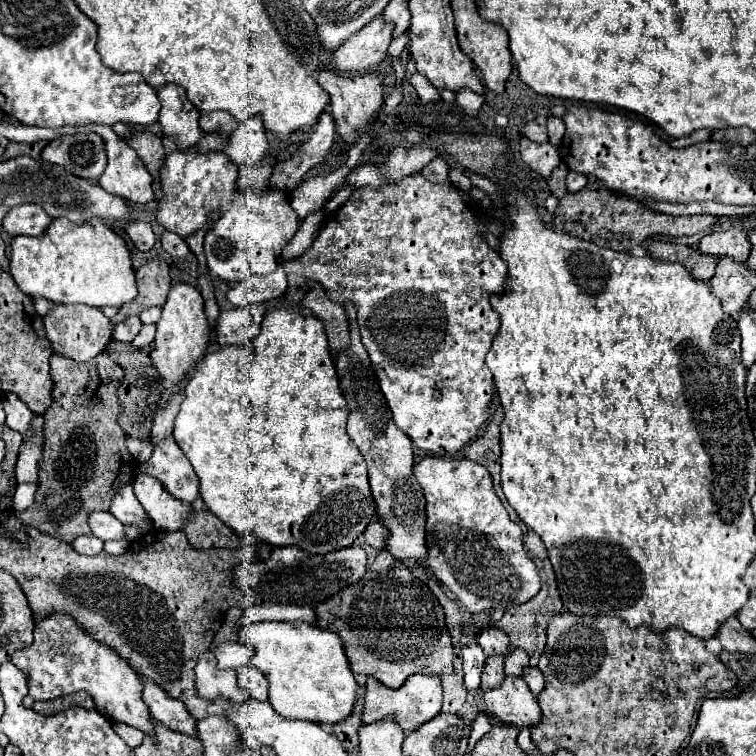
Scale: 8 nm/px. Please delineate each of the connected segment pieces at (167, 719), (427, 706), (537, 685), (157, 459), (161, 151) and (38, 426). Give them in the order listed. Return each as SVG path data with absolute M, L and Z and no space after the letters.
M141 678L145 684L143 688L143 700L151 710L151 716L167 726L169 730L177 730L181 734L197 736L197 724L195 718L185 710L185 706L173 698L169 698L159 686L155 686L151 680Z
M413 674L401 688L391 690L387 686L383 686L381 682L373 680L371 676L367 678L365 684L365 704L363 704L363 724L373 724L377 720L385 720L387 716L393 716L397 720L397 724L405 730L411 732L417 726L429 722L431 718L435 718L437 714L441 714L441 698L443 698L443 690L441 690L441 680L439 676L423 676L423 674Z
M525 668L525 672L523 672L523 680L527 682L529 690L531 690L535 696L545 688L543 674L541 674L541 670L539 670L539 668Z
M165 438L157 444L151 458L137 466L135 476L141 474L157 478L163 488L181 502L193 502L199 498L199 478L173 438Z
M143 128L143 130L145 130L145 134L137 134L137 138L129 138L129 146L145 162L147 170L153 176L155 186L159 186L159 182L161 182L161 168L165 164L167 150L165 150L165 146L161 146L161 138L157 138L155 132L151 132L149 128Z
M33 416L33 440L25 440L19 450L17 460L17 482L33 482L37 484L39 474L39 458L43 446L43 416Z

